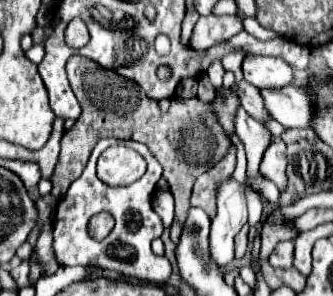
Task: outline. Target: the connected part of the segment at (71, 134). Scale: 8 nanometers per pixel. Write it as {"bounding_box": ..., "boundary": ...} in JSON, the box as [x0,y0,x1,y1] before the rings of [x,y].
{"bounding_box":[52,56,230,244],"boundary":[[[72,56],[66,62],[66,72],[70,86],[82,106],[82,114],[76,124],[64,132],[64,152],[56,164],[56,174],[52,176],[52,196],[62,200],[70,184],[80,176],[84,170],[88,156],[98,140],[102,138],[122,138],[122,140],[136,140],[150,146],[152,154],[156,154],[158,162],[164,168],[164,178],[170,184],[172,196],[176,200],[176,216],[170,228],[170,238],[174,244],[180,242],[180,234],[184,230],[188,210],[190,210],[190,194],[194,180],[204,174],[210,166],[214,166],[224,150],[228,150],[230,140],[224,136],[216,116],[212,112],[210,102],[202,102],[200,98],[174,98],[170,110],[162,114],[158,104],[152,102],[136,82],[122,78],[120,74],[102,68],[94,60],[84,56]]]}

